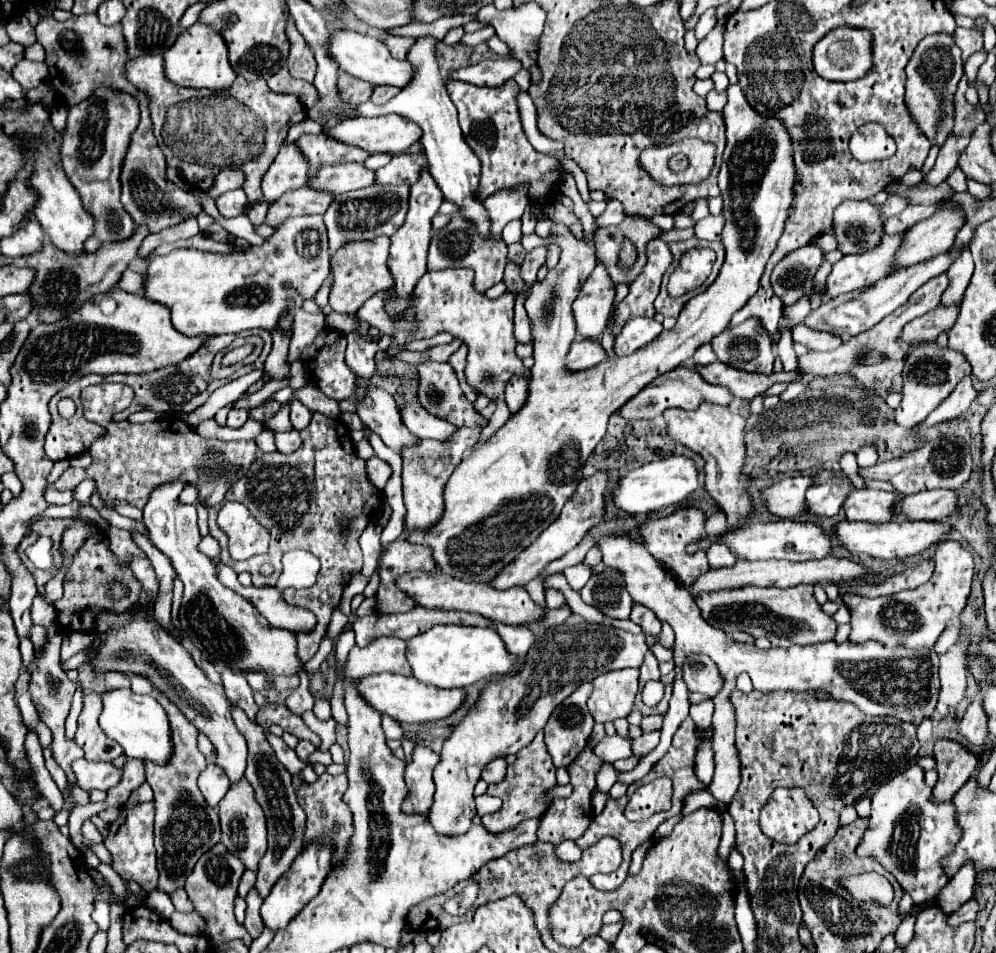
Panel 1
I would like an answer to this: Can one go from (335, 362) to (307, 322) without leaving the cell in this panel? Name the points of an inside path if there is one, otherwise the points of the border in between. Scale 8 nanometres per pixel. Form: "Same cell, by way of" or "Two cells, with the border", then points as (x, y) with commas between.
Two cells, with the border (302, 360), (303, 351), (306, 348), (309, 348), (315, 342), (317, 335), (321, 331), (323, 331), (323, 329), (326, 328)

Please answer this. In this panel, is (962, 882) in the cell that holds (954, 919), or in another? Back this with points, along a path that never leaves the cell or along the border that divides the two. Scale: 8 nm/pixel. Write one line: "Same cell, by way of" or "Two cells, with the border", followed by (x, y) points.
Two cells, with the border (948, 914), (954, 913), (961, 905), (964, 905), (972, 898)

